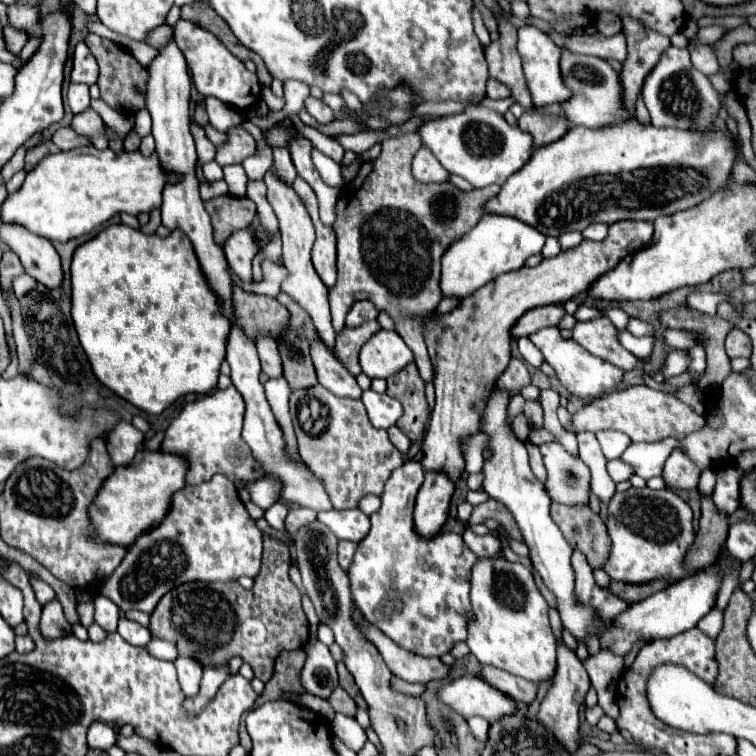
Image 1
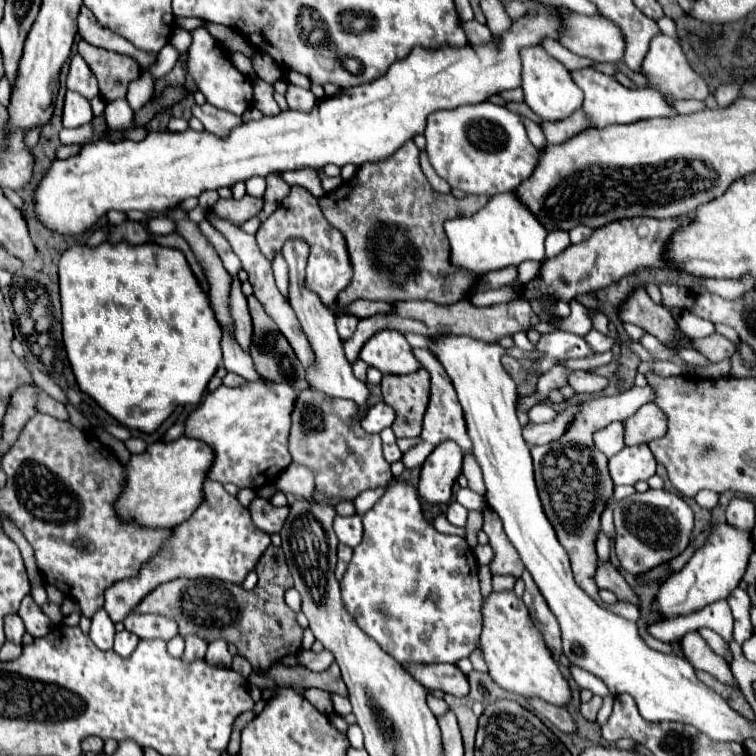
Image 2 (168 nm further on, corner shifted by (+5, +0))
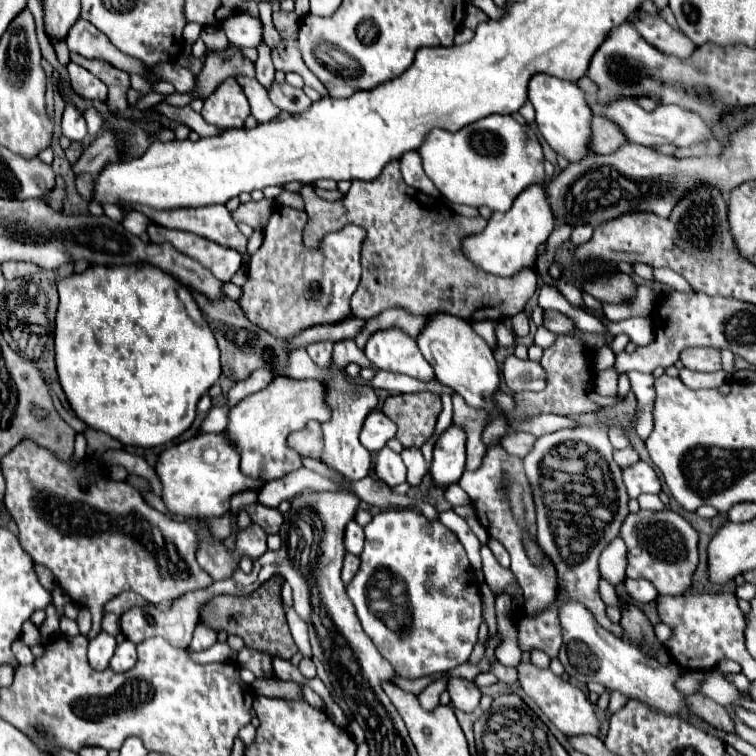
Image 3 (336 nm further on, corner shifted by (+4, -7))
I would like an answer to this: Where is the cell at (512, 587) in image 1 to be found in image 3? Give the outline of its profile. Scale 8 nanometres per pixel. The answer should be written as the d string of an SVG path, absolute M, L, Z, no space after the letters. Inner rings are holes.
M533 662L517 664L517 682L521 690L537 702L537 706L545 712L545 716L567 736L571 734L597 734L599 720L595 716L595 706L587 700L587 696L573 684L563 682L561 676L553 674L549 668L539 668Z

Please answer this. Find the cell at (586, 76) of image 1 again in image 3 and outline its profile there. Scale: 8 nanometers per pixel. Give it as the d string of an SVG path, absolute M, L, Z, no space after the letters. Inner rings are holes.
M615 98L609 104L599 104L595 100L587 100L589 108L593 110L593 114L603 116L607 120L611 120L613 124L619 126L619 130L623 132L623 136L629 142L637 142L637 144L647 144L647 146L663 146L663 144L675 144L679 148L691 146L703 138L707 138L711 134L709 126L703 122L703 118L691 110L685 110L681 106L675 104L667 104L667 106L657 106L655 110L647 112L643 110L633 98Z

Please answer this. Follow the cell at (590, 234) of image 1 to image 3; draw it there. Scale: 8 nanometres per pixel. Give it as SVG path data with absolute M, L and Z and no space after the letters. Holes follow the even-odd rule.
M577 226L571 232L571 244L573 246L581 246L581 244L585 244L591 238L591 234L593 234L591 226Z

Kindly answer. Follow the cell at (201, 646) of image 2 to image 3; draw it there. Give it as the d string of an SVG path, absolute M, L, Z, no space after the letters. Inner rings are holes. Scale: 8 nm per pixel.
M197 626L191 640L191 650L207 650L217 642L217 634L207 626Z

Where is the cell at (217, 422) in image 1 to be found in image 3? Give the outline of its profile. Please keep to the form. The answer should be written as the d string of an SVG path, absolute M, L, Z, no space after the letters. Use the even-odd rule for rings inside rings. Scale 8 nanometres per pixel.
M285 376L273 378L263 390L249 394L237 402L229 414L227 440L241 456L241 472L253 480L269 482L303 466L301 456L287 448L287 436L301 430L309 420L325 422L329 406L325 404L325 386L319 380L293 380Z

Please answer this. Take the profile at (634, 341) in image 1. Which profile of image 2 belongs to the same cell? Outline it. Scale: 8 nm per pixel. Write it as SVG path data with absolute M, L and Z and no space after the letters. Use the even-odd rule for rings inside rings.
M592 329L588 335L586 335L586 343L590 343L590 349L594 351L594 353L604 353L604 351L610 351L612 349L612 339L610 337L606 337L606 335L602 335L600 331L596 331L596 329Z

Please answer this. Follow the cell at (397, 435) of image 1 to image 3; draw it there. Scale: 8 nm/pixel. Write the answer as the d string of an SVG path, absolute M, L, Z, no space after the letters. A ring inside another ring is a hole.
M383 448L377 456L377 466L375 472L381 480L387 482L387 486L397 486L401 482L405 482L405 464L401 460L401 456L389 448Z

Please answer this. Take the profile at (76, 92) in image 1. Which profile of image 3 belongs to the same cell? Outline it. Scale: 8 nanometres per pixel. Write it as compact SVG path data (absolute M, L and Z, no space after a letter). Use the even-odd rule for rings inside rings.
M71 104L63 112L61 126L63 126L63 136L67 136L73 142L81 142L87 134L87 124L85 124L83 114L79 114L79 110Z

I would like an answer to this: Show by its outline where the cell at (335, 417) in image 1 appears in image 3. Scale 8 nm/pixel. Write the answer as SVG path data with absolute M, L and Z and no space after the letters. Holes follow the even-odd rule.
M311 420L303 430L297 430L289 434L287 444L291 450L295 450L299 456L307 458L321 458L323 452L323 434L321 434L321 424Z

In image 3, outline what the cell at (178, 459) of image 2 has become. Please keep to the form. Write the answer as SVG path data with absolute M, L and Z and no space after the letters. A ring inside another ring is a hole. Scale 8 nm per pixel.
M201 434L195 438L189 438L185 442L173 444L167 450L163 450L157 458L155 464L155 472L161 480L161 488L163 488L163 502L167 506L167 510L171 514L179 514L179 516L187 516L187 518L217 518L227 514L229 510L229 496L243 492L243 490L259 490L261 482L251 482L251 478L243 476L239 472L239 454L235 454L235 450L231 448L231 444L227 442L225 434Z

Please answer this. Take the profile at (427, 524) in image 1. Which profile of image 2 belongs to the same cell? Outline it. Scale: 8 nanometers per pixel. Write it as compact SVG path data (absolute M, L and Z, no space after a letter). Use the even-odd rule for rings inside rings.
M442 441L424 461L420 473L420 497L426 503L448 503L452 485L462 469L462 449L454 441Z

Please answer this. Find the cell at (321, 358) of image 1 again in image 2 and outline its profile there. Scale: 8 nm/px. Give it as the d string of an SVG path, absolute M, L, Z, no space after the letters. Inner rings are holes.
M206 211L206 219L210 221L210 223L214 223L214 227L228 239L228 243L230 243L230 247L234 249L234 253L238 255L238 259L242 261L242 267L244 267L244 271L248 273L248 281L252 283L252 287L254 287L254 297L262 303L262 307L264 307L264 311L274 319L274 323L278 325L278 329L280 329L280 333L288 339L288 343L292 345L292 349L294 349L294 353L296 353L296 357L300 359L300 363L304 365L304 367L310 367L310 363L314 363L314 355L310 353L310 345L308 345L308 339L306 339L306 335L302 333L302 329L300 329L300 323L298 323L298 319L296 319L296 315L294 315L294 311L292 311L292 307L290 307L290 303L282 297L282 293L278 291L278 287L276 287L276 283L274 283L274 275L272 275L272 265L270 265L270 261L260 253L260 249L258 249L258 245L256 245L256 239L254 239L254 235L248 235L248 233L244 233L240 227L234 227L228 219L218 219L212 211Z

